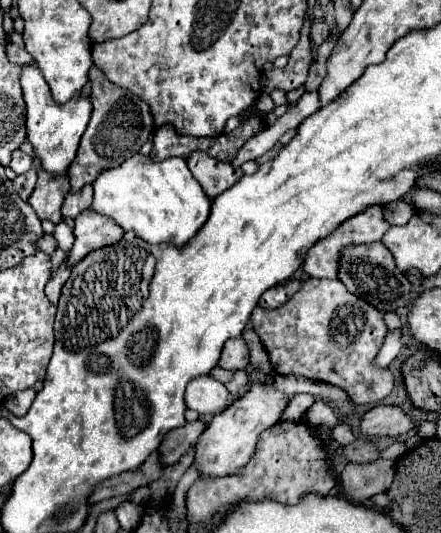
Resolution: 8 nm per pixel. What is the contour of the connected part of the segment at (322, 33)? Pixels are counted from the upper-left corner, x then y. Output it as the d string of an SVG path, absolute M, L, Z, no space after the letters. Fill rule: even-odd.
M315 18L310 29L310 42L312 46L319 46L331 35L331 31L329 30L328 26L324 24L322 19ZM320 24L320 26L318 26Z

